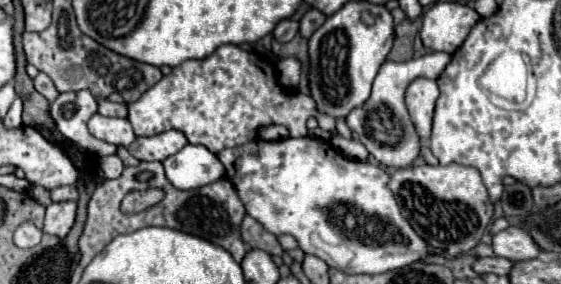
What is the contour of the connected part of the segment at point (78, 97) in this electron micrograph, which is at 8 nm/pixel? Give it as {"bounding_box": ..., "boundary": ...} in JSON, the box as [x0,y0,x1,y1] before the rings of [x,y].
{"bounding_box":[50,90,116,156],"boundary":[[[88,90],[64,92],[56,98],[56,102],[50,104],[50,114],[62,136],[96,156],[110,156],[116,152],[116,146],[96,140],[86,128],[86,122],[92,114],[96,114],[96,110],[98,102]]]}

